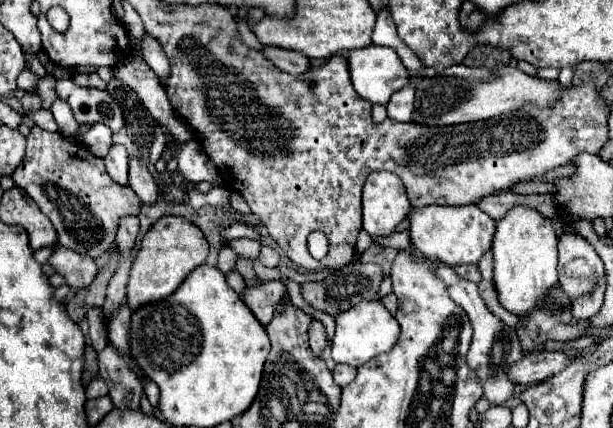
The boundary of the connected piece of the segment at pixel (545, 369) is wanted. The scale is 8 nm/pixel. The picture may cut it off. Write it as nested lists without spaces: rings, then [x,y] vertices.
[[[535,352],[529,356],[523,356],[517,360],[517,364],[511,364],[507,370],[507,376],[513,384],[537,384],[545,378],[561,372],[565,364],[571,364],[571,358],[567,358],[563,352]]]

